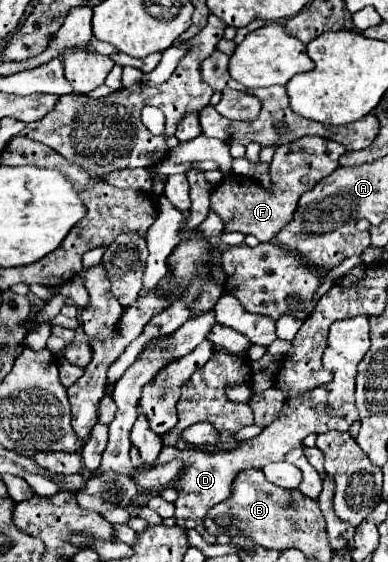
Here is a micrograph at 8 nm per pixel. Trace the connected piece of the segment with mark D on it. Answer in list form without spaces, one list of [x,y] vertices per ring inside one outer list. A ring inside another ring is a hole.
[[[358,316],[358,318],[348,318],[348,320],[338,320],[332,324],[330,334],[328,334],[328,348],[324,352],[324,366],[334,372],[334,380],[326,384],[324,388],[316,388],[312,392],[304,392],[298,400],[284,402],[280,416],[262,430],[260,436],[242,442],[234,450],[214,450],[206,452],[200,448],[174,448],[174,446],[162,446],[160,456],[157,458],[158,464],[166,464],[174,458],[184,460],[184,472],[180,478],[176,478],[174,488],[178,492],[176,504],[176,524],[184,528],[194,528],[208,544],[216,544],[216,536],[208,534],[204,528],[204,518],[208,516],[208,508],[216,506],[218,502],[228,498],[232,480],[236,474],[244,468],[262,468],[264,464],[270,462],[290,462],[298,466],[304,476],[302,484],[298,490],[312,498],[318,500],[320,490],[322,490],[322,480],[318,478],[318,472],[306,460],[304,455],[304,438],[308,434],[320,434],[328,430],[340,430],[348,432],[348,428],[358,420],[358,410],[354,404],[354,382],[356,382],[356,372],[358,364],[364,358],[364,354],[370,350],[370,324],[368,318]]]

